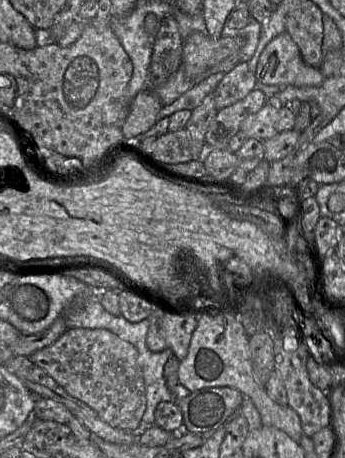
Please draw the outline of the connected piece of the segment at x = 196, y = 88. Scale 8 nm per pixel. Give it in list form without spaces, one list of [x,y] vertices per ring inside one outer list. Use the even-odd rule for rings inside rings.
[[[216,73],[207,77],[186,91],[170,105],[163,106],[157,115],[157,121],[170,117],[173,113],[180,110],[193,111],[202,103],[207,95],[215,91],[225,74],[227,73]]]

